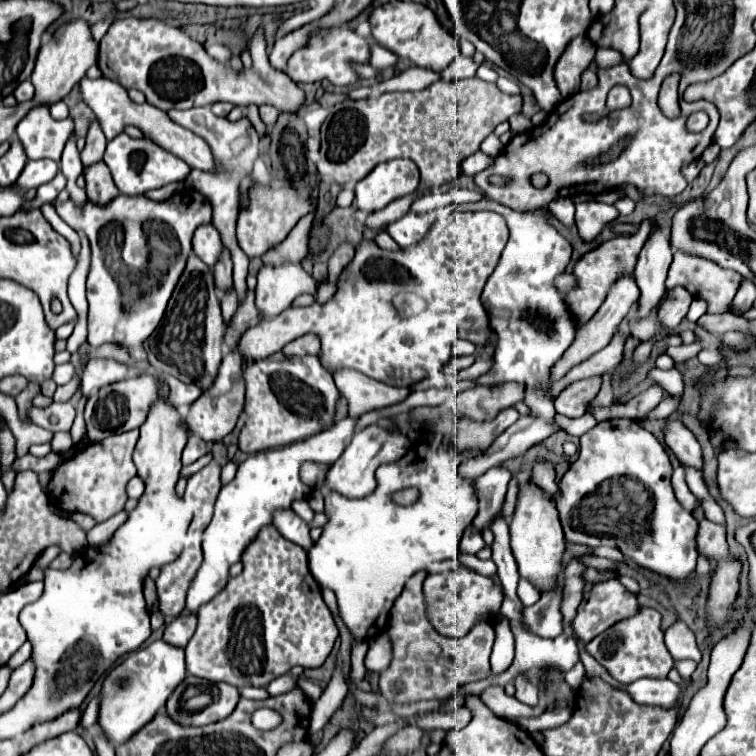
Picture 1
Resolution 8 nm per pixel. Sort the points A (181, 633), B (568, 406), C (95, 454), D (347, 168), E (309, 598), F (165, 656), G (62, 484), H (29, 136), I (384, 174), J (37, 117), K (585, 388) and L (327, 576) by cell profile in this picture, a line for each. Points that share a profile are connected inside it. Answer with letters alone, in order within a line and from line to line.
A
B K
C G
D
E
F
H J
I
L

